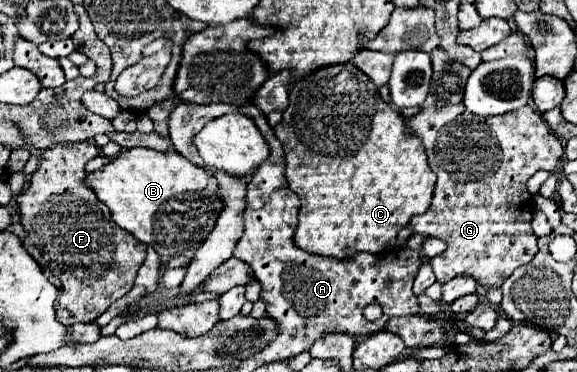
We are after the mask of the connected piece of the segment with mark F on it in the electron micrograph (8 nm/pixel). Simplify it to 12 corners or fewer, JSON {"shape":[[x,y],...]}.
{"shape":[[93,142],[45,150],[21,224],[61,280],[57,320],[125,296],[145,246],[85,184]]}

